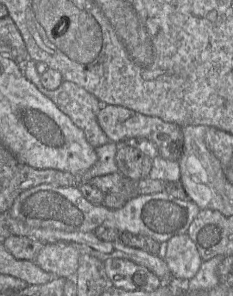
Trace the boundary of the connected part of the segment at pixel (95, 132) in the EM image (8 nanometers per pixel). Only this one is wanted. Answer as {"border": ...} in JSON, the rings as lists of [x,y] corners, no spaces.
{"border":[[[29,59],[20,65],[24,76],[83,131],[88,143],[97,148],[110,142],[97,122],[97,114],[107,104],[102,104],[94,95],[70,81],[63,80],[54,90],[46,89],[40,81],[35,64],[35,61]]]}

